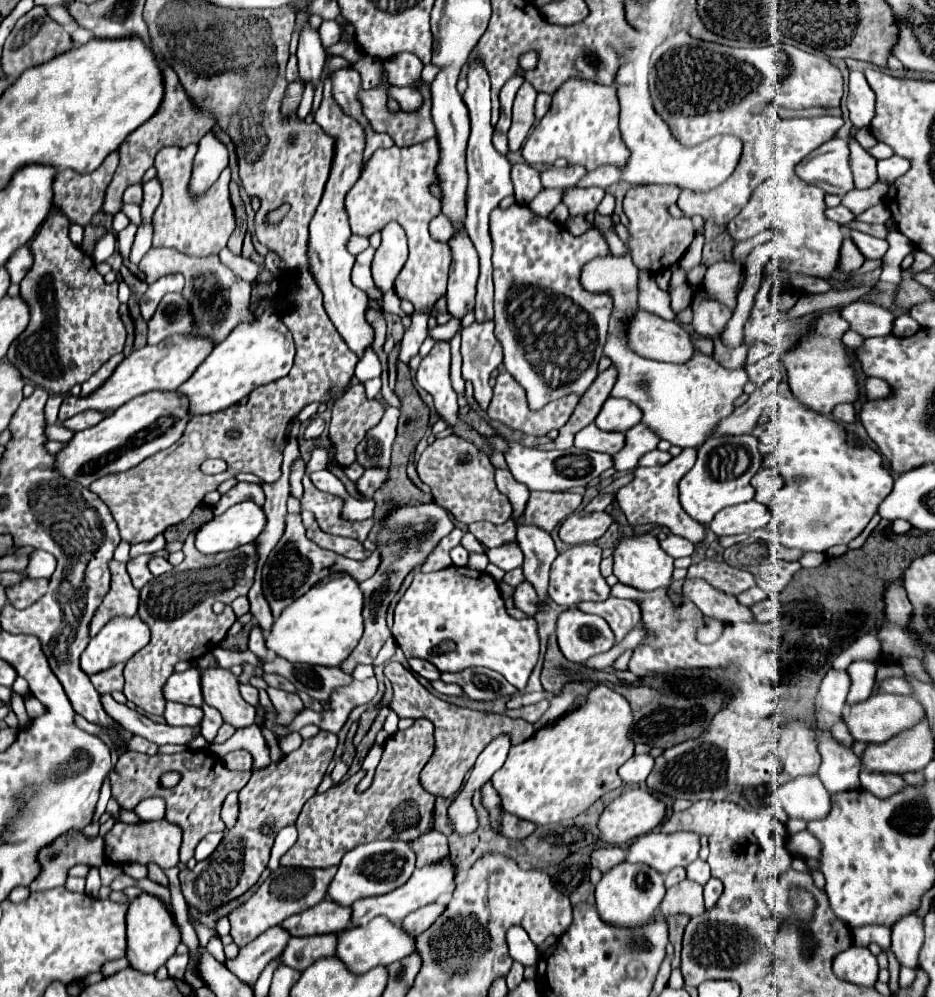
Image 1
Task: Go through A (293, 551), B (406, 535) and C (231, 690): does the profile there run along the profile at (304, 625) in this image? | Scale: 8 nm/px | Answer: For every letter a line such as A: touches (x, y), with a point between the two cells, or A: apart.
A: touches (314, 584)
B: touches (363, 623)
C: apart

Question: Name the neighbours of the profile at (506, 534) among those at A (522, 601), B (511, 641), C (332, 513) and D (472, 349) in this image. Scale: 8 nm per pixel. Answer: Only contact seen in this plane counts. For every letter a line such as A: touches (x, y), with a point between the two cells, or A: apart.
A: apart
B: apart
C: apart
D: apart

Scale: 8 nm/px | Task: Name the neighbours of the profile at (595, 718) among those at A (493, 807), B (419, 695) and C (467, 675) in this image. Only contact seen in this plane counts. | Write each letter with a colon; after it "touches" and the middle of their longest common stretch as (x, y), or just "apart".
A: touches (497, 794)
B: touches (525, 739)
C: apart

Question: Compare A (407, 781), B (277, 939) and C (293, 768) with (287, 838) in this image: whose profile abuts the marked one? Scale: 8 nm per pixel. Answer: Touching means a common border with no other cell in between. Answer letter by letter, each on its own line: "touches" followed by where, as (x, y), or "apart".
A: touches (292, 846)
B: apart
C: touches (274, 840)

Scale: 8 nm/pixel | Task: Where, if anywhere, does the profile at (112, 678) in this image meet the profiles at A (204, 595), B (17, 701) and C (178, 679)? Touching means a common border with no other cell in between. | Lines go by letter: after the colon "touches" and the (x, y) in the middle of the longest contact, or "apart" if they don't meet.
A: touches (124, 677)
B: apart
C: apart

